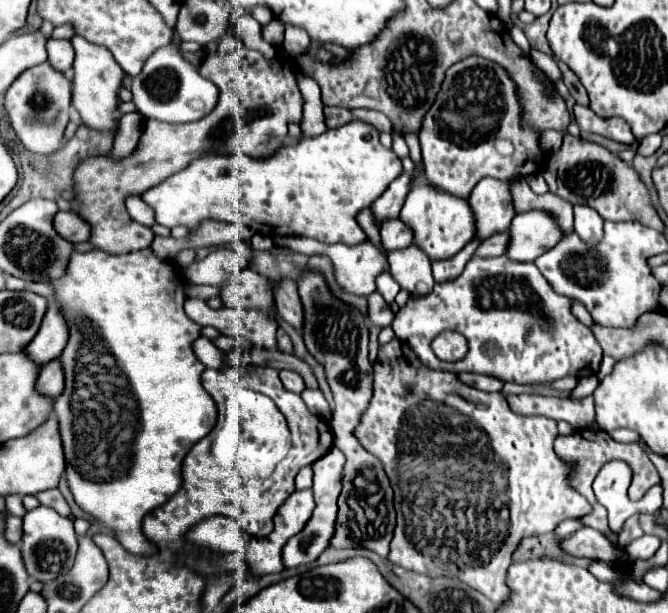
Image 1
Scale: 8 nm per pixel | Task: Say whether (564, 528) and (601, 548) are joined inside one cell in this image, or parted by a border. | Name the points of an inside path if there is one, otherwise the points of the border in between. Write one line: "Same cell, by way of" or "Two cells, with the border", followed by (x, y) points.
Two cells, with the border (564, 540), (568, 539), (569, 537), (572, 537), (572, 534), (575, 534), (578, 530), (580, 530), (580, 528), (585, 527)

